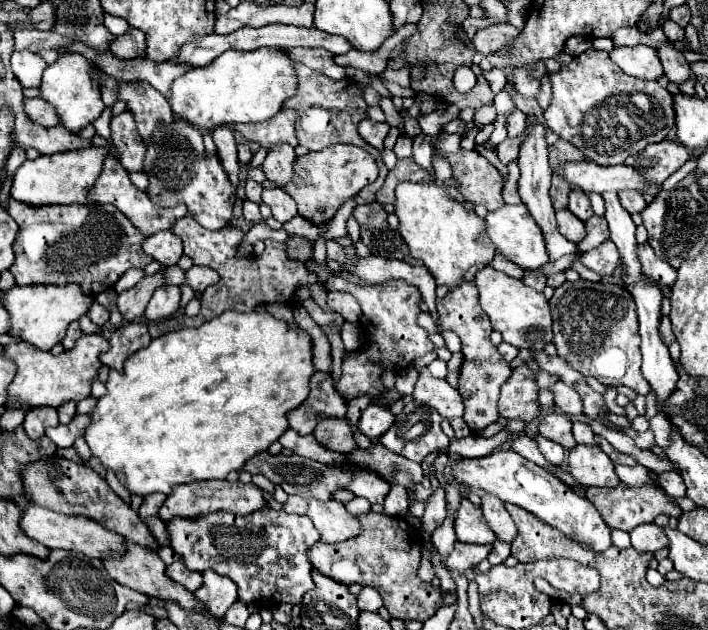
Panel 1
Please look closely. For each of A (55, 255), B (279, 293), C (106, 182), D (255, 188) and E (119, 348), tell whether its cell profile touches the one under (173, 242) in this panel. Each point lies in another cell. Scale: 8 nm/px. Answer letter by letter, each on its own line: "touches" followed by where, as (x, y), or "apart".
A: touches (143, 251)
B: touches (178, 237)
C: touches (158, 231)
D: apart
E: apart

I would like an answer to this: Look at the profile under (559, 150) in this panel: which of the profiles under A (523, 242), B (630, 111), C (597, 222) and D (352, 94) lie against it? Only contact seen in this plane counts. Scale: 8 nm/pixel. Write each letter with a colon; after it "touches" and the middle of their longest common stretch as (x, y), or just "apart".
A: apart
B: touches (575, 146)
C: apart
D: apart

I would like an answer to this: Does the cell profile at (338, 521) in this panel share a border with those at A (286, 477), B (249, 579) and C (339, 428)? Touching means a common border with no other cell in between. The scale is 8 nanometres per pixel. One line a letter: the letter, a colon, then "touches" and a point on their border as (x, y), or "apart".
A: touches (318, 499)
B: touches (314, 526)
C: apart

